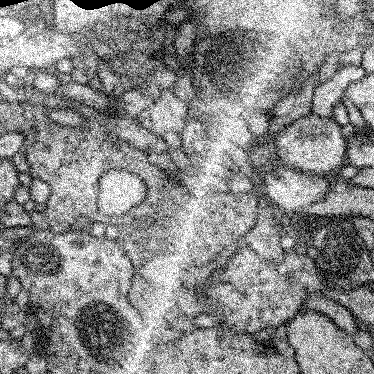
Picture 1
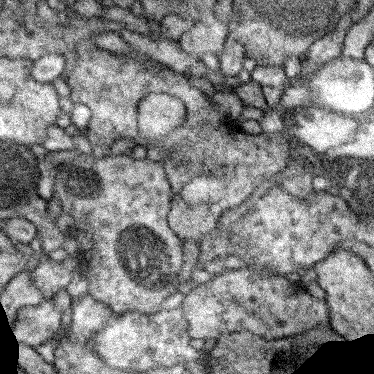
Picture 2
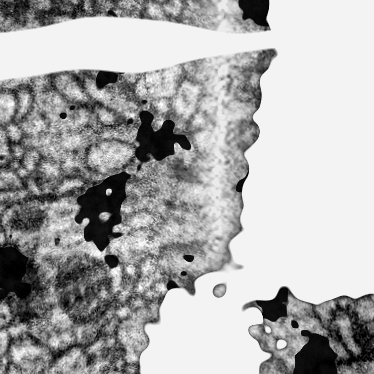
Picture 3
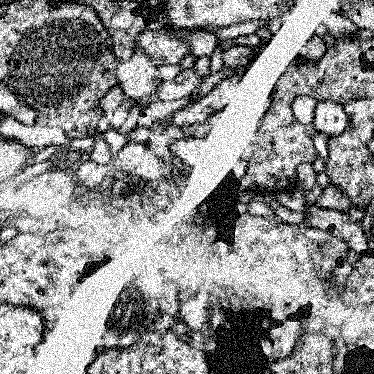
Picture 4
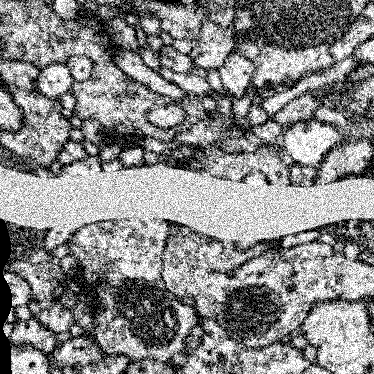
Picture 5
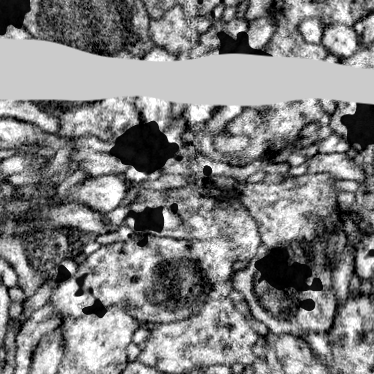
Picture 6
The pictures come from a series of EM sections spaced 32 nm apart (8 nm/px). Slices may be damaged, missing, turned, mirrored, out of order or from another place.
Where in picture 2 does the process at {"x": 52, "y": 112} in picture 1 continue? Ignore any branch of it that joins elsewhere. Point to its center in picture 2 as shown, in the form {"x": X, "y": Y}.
{"x": 112, "y": 43}

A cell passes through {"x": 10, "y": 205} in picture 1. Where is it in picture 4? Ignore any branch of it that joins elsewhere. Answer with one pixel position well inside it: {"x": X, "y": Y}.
{"x": 335, "y": 199}

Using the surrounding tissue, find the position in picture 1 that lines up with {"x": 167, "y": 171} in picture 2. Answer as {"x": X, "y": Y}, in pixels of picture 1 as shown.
{"x": 127, "y": 248}

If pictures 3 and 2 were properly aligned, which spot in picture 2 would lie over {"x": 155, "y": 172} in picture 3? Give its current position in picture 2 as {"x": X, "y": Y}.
{"x": 207, "y": 130}

